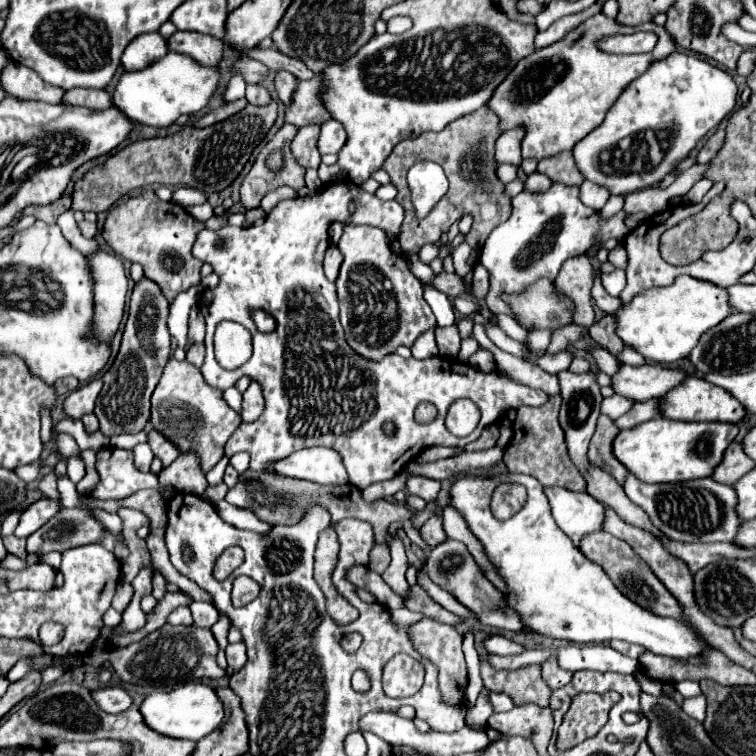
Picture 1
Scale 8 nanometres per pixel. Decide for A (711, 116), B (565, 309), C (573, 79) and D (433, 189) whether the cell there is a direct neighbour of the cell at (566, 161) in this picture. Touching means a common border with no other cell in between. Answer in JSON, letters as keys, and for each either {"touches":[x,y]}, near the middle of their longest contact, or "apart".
{"A":{"touches":[576,165]},"B":"apart","C":{"touches":[555,154]},"D":"apart"}

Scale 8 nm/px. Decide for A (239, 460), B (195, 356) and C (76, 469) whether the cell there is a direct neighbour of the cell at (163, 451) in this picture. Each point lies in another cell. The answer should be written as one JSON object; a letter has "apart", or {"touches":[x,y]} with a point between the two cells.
{"A":"apart","B":"apart","C":"apart"}

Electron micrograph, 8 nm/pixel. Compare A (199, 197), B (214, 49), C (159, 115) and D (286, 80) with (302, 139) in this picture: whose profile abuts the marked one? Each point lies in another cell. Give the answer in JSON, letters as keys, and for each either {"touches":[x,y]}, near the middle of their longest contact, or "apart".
{"A":"apart","B":"apart","C":"apart","D":"apart"}

